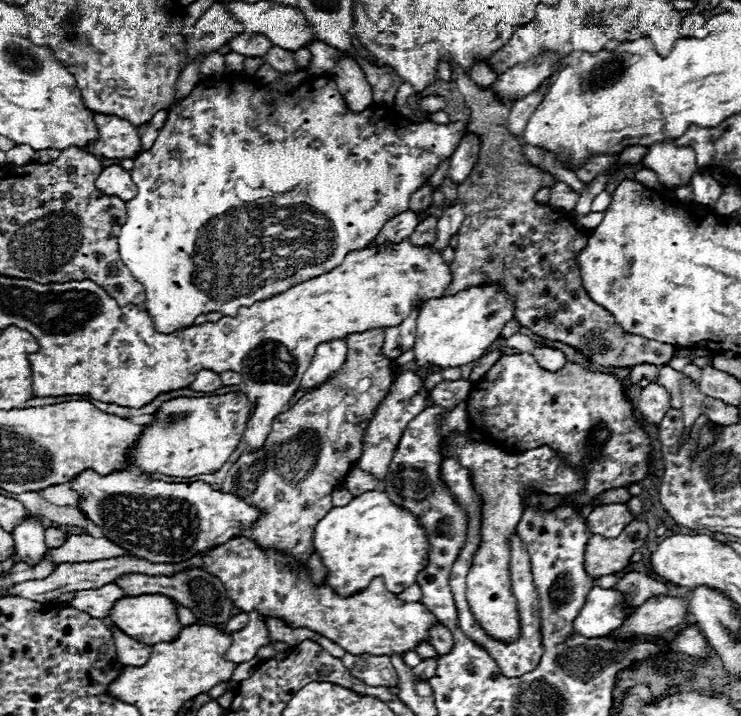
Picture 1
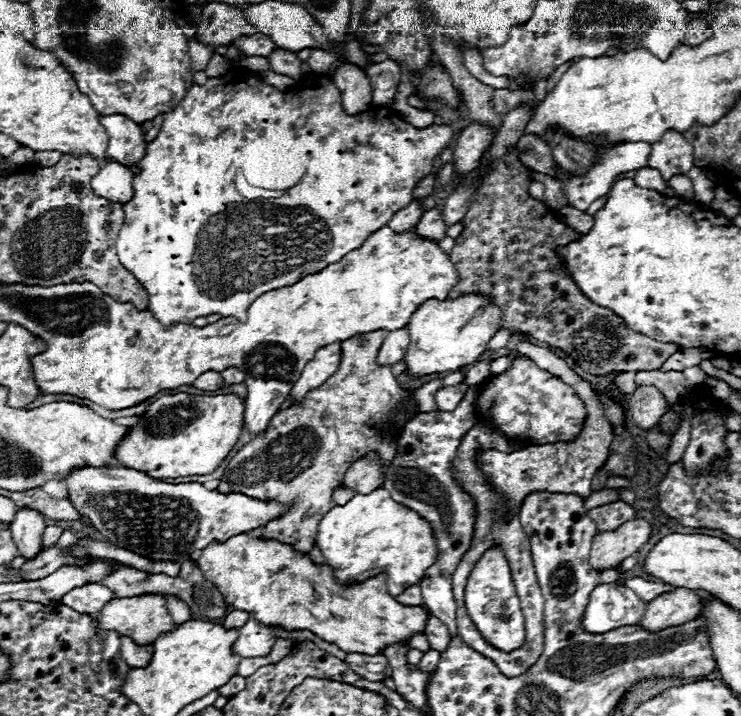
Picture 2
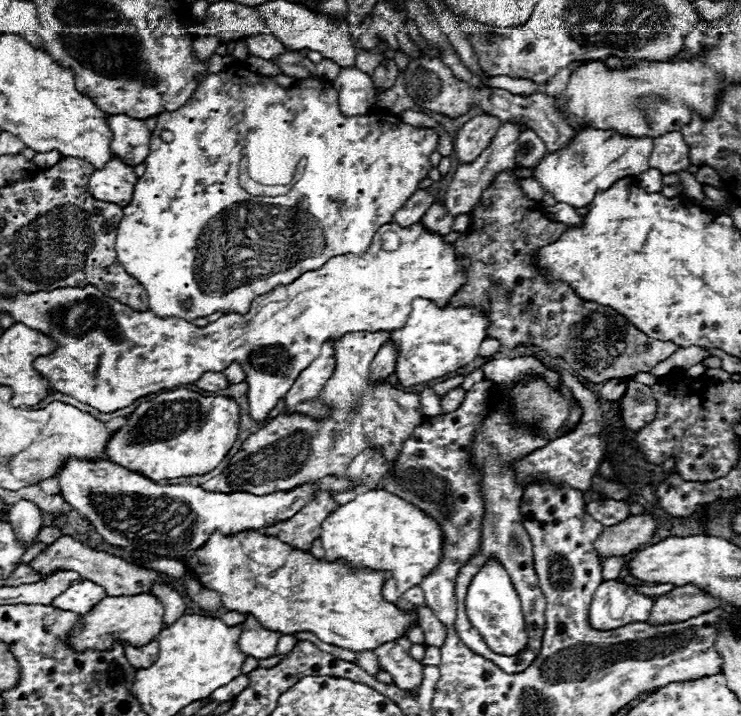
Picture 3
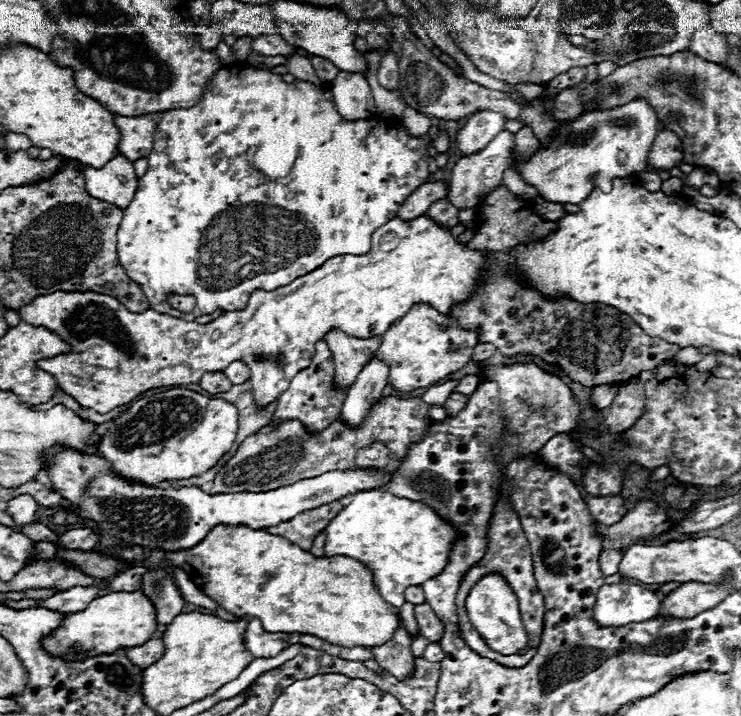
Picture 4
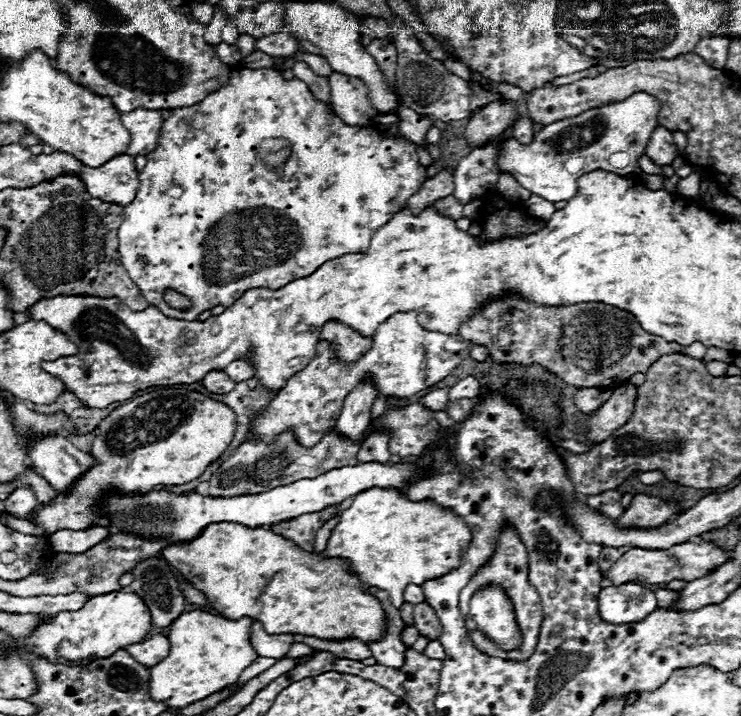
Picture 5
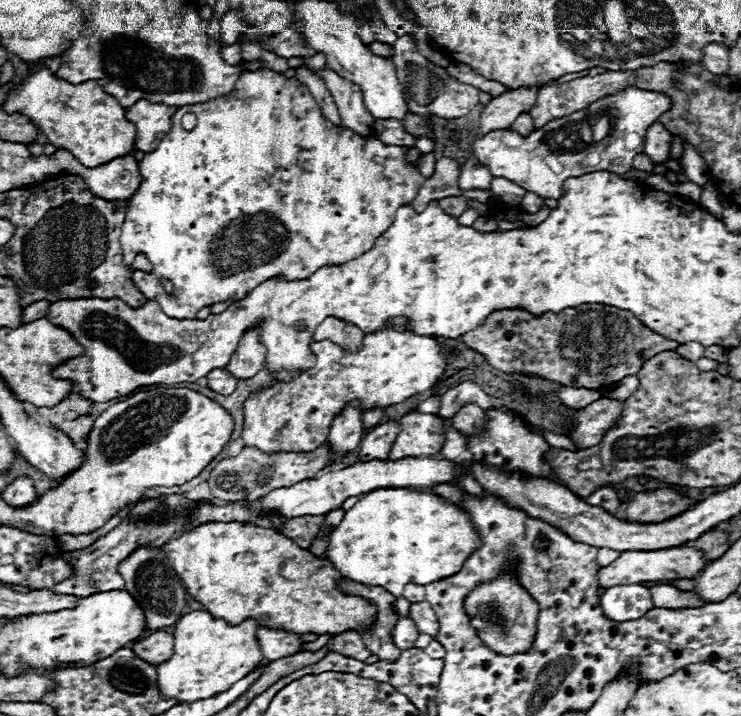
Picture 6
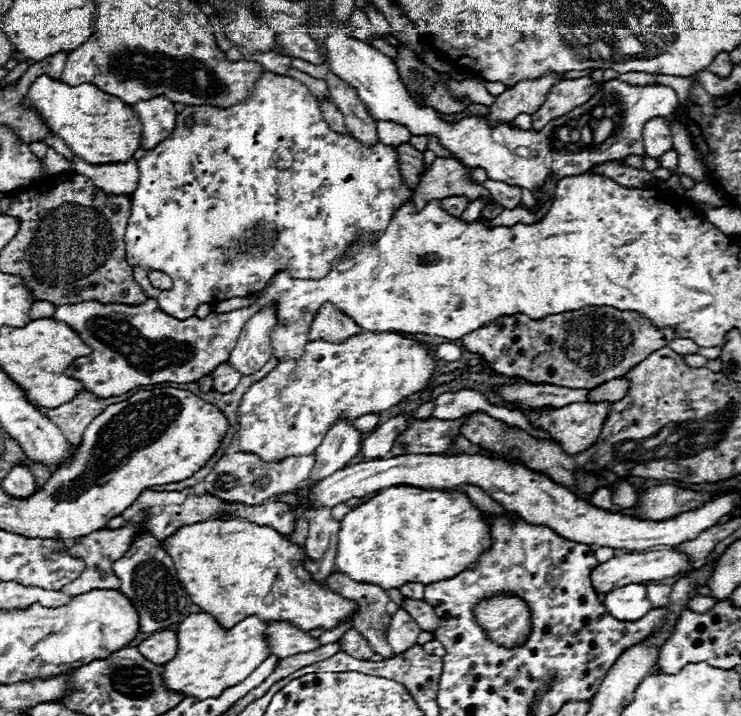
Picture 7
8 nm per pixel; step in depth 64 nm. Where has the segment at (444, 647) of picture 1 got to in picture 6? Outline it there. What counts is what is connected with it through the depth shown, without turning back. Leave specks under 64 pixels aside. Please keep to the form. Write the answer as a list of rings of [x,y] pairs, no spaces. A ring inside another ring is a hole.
[[[416,602],[416,604],[412,604],[410,616],[412,616],[412,620],[416,622],[416,628],[422,634],[430,634],[432,638],[438,634],[440,624],[438,624],[438,618],[436,618],[432,606],[428,606],[428,602]]]

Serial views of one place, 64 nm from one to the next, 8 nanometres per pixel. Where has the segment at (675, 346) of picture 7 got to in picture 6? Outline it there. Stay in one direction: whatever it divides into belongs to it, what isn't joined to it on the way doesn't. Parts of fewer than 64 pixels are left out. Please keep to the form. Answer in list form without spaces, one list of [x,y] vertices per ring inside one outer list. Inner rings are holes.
[[[686,342],[686,344],[680,344],[676,352],[682,354],[684,358],[688,358],[688,360],[698,360],[698,358],[704,356],[704,346],[698,344],[698,342]]]

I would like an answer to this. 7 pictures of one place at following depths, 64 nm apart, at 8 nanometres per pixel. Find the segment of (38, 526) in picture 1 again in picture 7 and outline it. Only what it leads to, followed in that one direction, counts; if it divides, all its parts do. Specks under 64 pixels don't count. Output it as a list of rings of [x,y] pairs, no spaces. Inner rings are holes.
[[[28,466],[12,468],[12,472],[2,482],[2,490],[12,498],[28,498],[28,496],[32,496],[34,490],[36,490],[36,484],[34,484],[34,476],[28,470]]]

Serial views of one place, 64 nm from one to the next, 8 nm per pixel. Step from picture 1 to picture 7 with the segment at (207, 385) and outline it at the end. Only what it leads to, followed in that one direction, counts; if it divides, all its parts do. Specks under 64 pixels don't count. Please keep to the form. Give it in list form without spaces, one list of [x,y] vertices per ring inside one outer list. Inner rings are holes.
[[[226,362],[226,364],[220,364],[216,370],[212,370],[212,380],[214,380],[214,384],[212,384],[212,388],[216,390],[216,392],[220,392],[220,394],[228,394],[228,392],[232,392],[234,388],[236,388],[236,384],[238,384],[238,380],[240,380],[240,374]]]

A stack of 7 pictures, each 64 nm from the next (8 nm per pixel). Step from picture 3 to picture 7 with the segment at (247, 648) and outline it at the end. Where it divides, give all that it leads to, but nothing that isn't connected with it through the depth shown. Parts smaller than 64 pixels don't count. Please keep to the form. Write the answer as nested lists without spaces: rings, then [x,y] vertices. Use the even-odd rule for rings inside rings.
[[[272,622],[266,630],[266,640],[270,646],[270,654],[276,654],[278,658],[294,656],[300,652],[310,652],[322,646],[318,640],[310,638],[306,632],[286,622]]]

